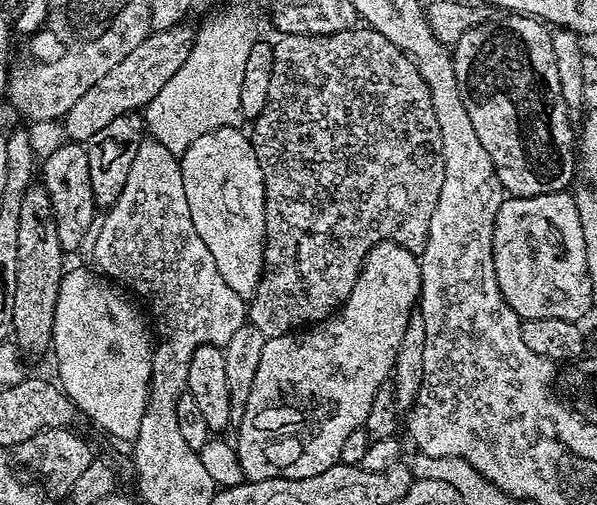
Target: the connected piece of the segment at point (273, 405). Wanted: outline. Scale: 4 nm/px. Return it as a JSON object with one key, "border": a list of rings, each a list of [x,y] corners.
{"border":[[[384,240],[373,246],[364,259],[354,290],[350,290],[350,298],[346,298],[337,312],[303,330],[267,337],[250,398],[239,417],[240,433],[234,439],[245,481],[314,478],[314,474],[322,474],[322,470],[330,470],[330,466],[338,463],[346,438],[364,426],[374,394],[378,394],[380,387],[391,377],[398,342],[402,342],[402,334],[406,334],[408,320],[417,311],[419,299],[420,261],[417,253],[398,246],[393,240]]]}

